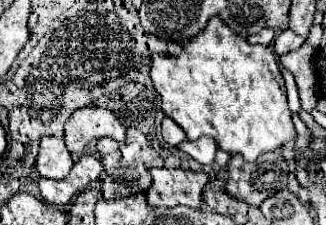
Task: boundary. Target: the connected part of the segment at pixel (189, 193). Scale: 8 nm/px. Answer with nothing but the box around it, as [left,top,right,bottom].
[147,168,209,206]

